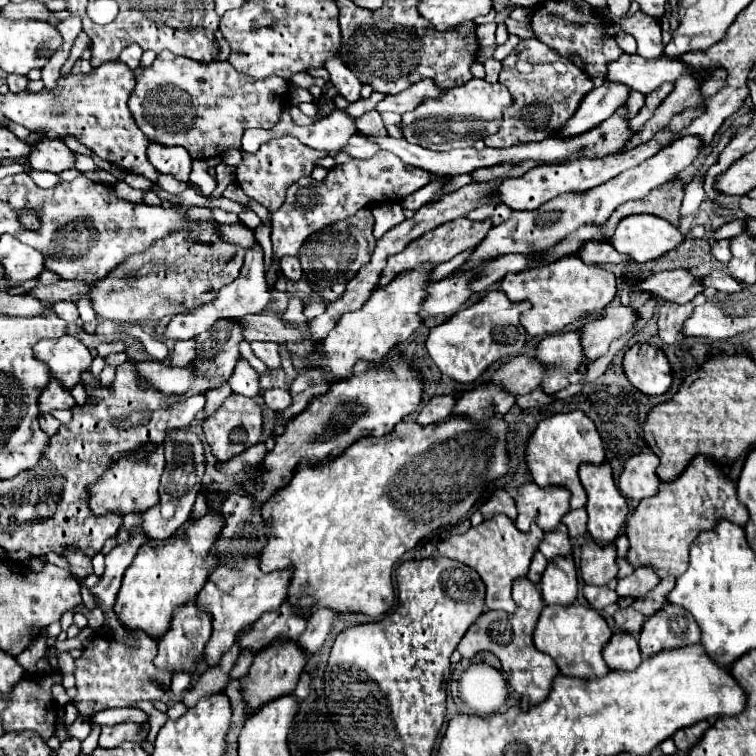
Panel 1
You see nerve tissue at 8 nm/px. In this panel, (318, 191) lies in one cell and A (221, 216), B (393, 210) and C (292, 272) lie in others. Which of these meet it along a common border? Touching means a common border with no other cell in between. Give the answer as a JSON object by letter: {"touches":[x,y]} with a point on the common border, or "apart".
{"A":"apart","B":{"touches":[385,202]},"C":{"touches":[283,257]}}

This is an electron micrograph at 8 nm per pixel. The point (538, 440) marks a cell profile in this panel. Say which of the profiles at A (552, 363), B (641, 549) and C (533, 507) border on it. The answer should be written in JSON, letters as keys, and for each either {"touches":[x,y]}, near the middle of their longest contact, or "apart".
{"A":"apart","B":"apart","C":{"touches":[559,486]}}

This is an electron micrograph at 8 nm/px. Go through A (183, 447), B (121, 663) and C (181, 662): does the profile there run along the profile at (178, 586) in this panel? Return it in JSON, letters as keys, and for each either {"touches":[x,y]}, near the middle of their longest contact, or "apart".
{"A":{"touches":[168,538]},"B":{"touches":[145,632]},"C":{"touches":[172,614]}}

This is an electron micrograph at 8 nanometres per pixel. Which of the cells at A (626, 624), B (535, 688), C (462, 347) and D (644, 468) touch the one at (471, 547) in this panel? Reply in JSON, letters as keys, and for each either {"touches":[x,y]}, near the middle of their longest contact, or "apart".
{"A":"apart","B":{"touches":[511,598]},"C":"apart","D":"apart"}

